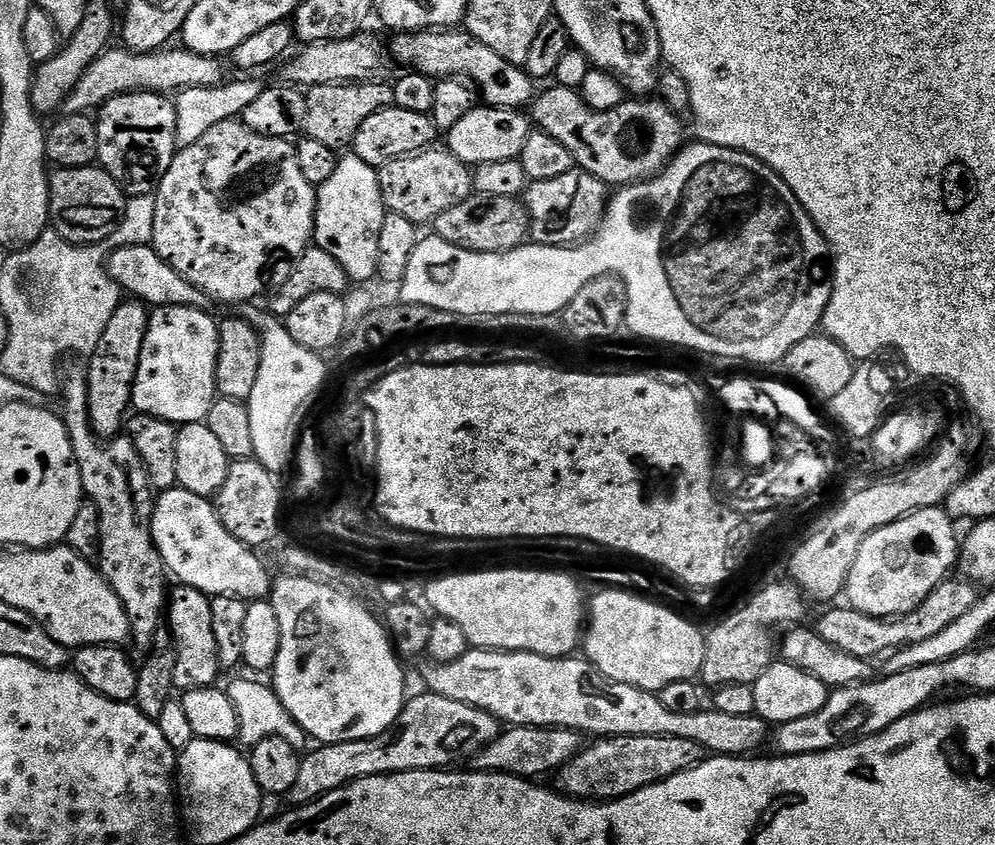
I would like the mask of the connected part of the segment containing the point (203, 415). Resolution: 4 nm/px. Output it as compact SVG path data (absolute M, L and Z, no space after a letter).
M166 306L155 309L149 315L146 342L142 342L142 358L138 358L138 374L134 378L132 391L132 408L139 415L162 418L177 426L207 421L210 406L218 398L216 367L220 349L220 329L217 321L212 321L206 313L204 308Z

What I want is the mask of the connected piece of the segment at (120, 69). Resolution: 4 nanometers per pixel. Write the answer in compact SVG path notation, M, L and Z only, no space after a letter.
M123 46L109 47L88 68L78 86L72 88L72 93L62 105L63 111L68 114L88 114L99 109L107 100L113 100L115 96L125 96L128 92L176 94L185 88L216 88L225 83L223 59L194 54L187 50L168 51L139 53L130 52Z

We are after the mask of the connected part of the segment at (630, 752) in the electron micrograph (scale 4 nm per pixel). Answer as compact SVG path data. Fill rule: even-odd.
M614 736L600 738L581 749L569 764L559 769L559 791L574 800L611 802L642 790L647 784L657 784L696 767L706 759L698 742L673 736Z

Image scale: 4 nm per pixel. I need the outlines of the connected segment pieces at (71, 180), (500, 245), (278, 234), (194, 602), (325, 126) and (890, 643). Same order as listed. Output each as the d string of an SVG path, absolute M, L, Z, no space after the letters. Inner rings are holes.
M99 166L56 168L48 178L48 215L51 227L71 244L111 241L126 214L129 197L111 174Z
M479 194L469 196L457 208L450 209L450 211L442 214L434 221L435 236L450 242L450 246L458 246L462 250L481 252L482 254L498 254L499 252L509 252L515 248L522 247L529 239L531 228L531 216L523 199L494 198L493 196L481 196Z
M239 119L218 122L218 126L206 130L206 134L202 134L202 138L198 142L194 142L194 146L180 148L174 162L170 162L170 170L166 170L162 182L156 187L154 195L156 197L154 234L150 247L167 264L174 266L174 270L178 270L178 274L182 274L182 278L186 278L186 282L190 282L190 286L194 286L199 292L205 292L209 301L212 302L217 300L220 304L240 304L239 306L248 306L256 302L256 299L264 291L267 293L281 279L282 273L289 265L299 260L314 240L316 188L310 182L306 182L305 176L302 175L302 166L298 166L298 158L296 157L296 144L291 139L279 140L262 134L254 134L254 130L250 130Z
M176 586L171 589L166 605L166 624L176 641L176 665L174 682L181 693L199 688L210 688L222 675L218 662L218 642L214 640L214 625L210 615L212 601L204 592Z
M367 80L365 84L323 84L307 89L306 126L307 139L322 142L337 150L347 149L354 142L362 122L378 114L378 110L395 105L395 90L391 83L380 84L376 80Z
M949 578L943 584L939 584L921 602L920 607L915 608L906 616L895 618L867 616L856 608L843 606L844 608L830 609L817 624L814 624L814 631L822 638L826 638L830 646L838 650L846 650L846 654L854 654L854 658L872 662L875 661L875 656L883 657L893 650L906 649L909 646L926 642L927 639L941 633L946 626L962 618L971 607L976 605L977 599L977 585L963 578Z

